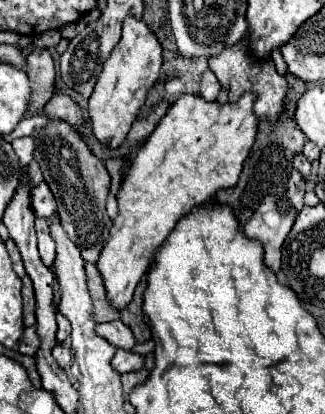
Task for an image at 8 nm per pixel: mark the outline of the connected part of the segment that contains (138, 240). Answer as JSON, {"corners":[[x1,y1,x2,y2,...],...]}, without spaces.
{"corners":[[244,94,238,102,226,102,224,106,220,106,218,102,206,102,202,96,182,96,158,122,156,130,150,134,142,150,138,150,136,158,132,160,132,168,128,170,128,176,122,180,122,188,118,194,120,214,114,220,110,238,106,240,100,260,96,262,106,284,108,300,116,308,122,310,132,300,134,288,154,262,154,252,166,242,176,222,188,216,196,206,210,202,218,190,232,188,238,182,242,164,248,158,258,128,252,102,252,94]]}

